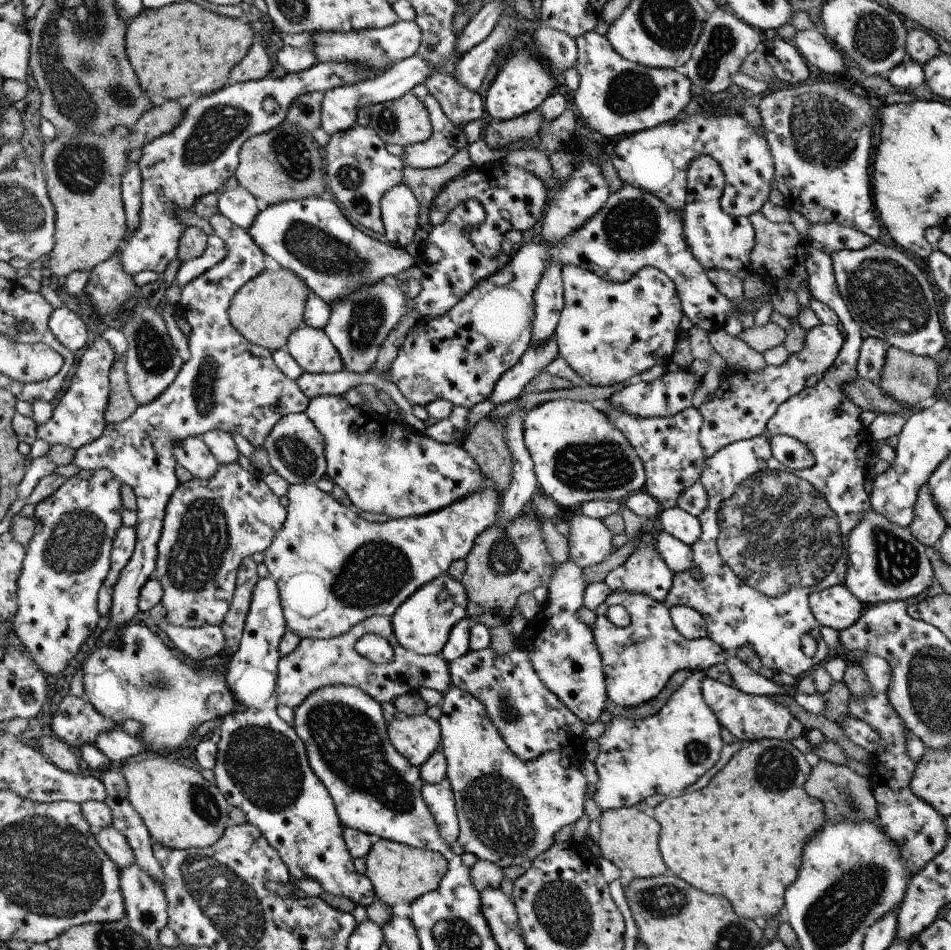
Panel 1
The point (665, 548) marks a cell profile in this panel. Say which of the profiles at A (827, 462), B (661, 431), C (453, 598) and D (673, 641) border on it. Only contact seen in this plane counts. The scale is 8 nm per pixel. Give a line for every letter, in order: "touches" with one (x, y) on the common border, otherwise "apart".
A: touches (692, 563)
B: apart
C: apart
D: apart

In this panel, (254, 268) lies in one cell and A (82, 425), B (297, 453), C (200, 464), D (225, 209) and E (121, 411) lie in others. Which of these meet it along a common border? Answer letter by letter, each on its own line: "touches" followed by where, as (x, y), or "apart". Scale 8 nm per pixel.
A: touches (96, 439)
B: touches (278, 422)
C: touches (180, 441)
D: touches (232, 221)
E: touches (124, 419)

